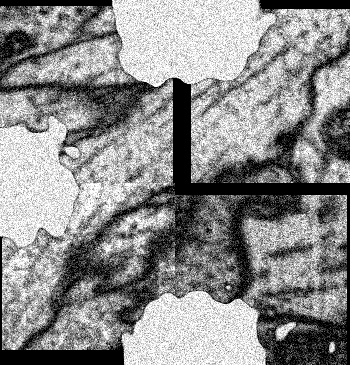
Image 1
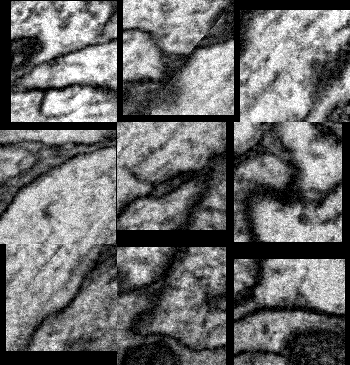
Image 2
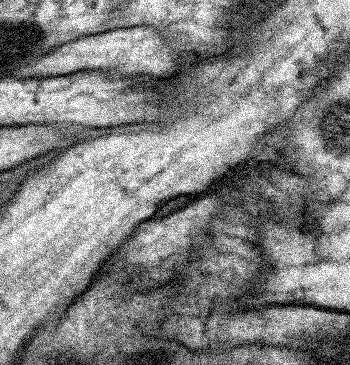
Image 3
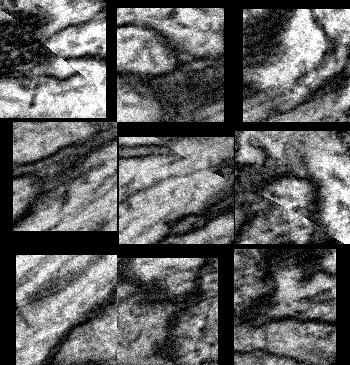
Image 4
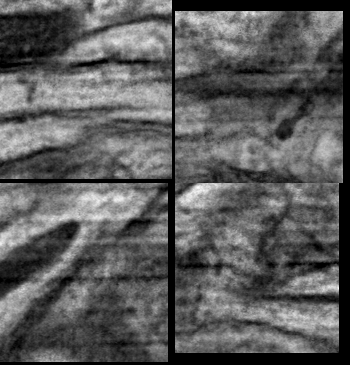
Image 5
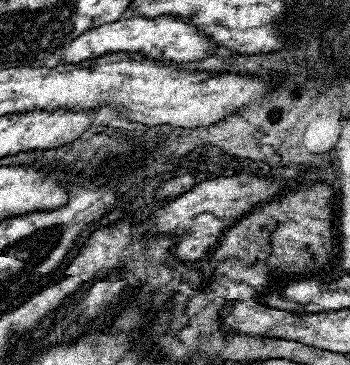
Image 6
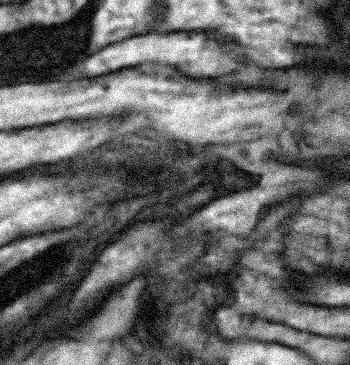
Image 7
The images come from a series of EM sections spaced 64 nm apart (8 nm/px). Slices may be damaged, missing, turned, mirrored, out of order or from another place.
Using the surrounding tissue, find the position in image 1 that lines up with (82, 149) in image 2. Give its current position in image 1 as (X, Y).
(86, 137)

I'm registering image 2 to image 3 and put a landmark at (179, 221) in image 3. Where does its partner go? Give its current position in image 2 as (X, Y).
(178, 197)

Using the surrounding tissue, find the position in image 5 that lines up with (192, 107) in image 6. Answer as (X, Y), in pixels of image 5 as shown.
(201, 121)

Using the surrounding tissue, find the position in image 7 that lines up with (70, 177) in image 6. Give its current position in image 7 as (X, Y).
(84, 193)

